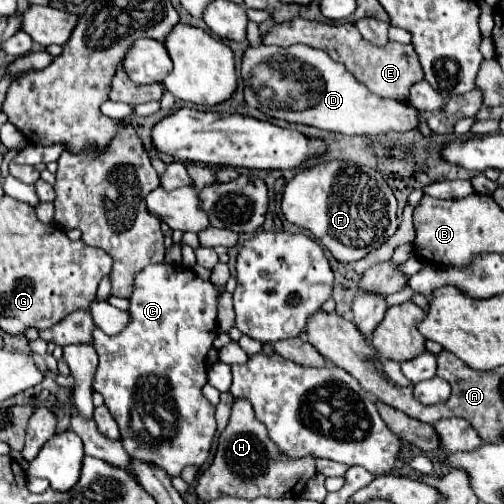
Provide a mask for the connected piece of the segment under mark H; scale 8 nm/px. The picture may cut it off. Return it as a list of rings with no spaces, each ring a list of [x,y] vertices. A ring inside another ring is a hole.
[[[236,399],[232,407],[232,417],[228,427],[220,433],[216,459],[214,463],[200,475],[200,483],[196,485],[196,495],[200,501],[208,503],[210,499],[218,499],[222,495],[234,495],[234,497],[272,497],[280,499],[284,495],[290,495],[296,491],[296,497],[302,493],[308,479],[316,473],[316,461],[314,459],[278,459],[278,451],[274,443],[270,443],[266,435],[266,427],[258,423],[254,417],[254,409],[246,399]]]

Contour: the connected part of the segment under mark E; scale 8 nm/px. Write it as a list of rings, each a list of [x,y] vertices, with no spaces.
[[[290,19],[284,23],[274,23],[274,27],[268,29],[268,33],[262,37],[264,45],[280,45],[290,47],[296,43],[322,49],[332,59],[344,63],[348,71],[364,83],[372,93],[380,97],[390,97],[396,101],[408,101],[410,85],[422,79],[422,67],[418,63],[418,55],[414,55],[412,45],[402,45],[396,41],[388,41],[384,47],[376,47],[370,41],[366,41],[354,23],[342,23],[342,25],[326,25],[318,21],[306,21],[306,19]]]

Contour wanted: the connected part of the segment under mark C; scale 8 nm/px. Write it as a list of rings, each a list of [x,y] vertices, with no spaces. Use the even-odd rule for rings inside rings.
[[[150,265],[134,279],[134,291],[128,297],[128,325],[118,335],[106,335],[100,327],[92,331],[92,345],[100,359],[94,377],[94,391],[102,393],[106,407],[114,415],[128,455],[148,463],[158,463],[172,477],[180,475],[188,465],[202,467],[216,435],[216,407],[202,395],[202,387],[208,383],[206,355],[218,335],[216,295],[218,289],[210,281],[202,281],[184,265]]]

